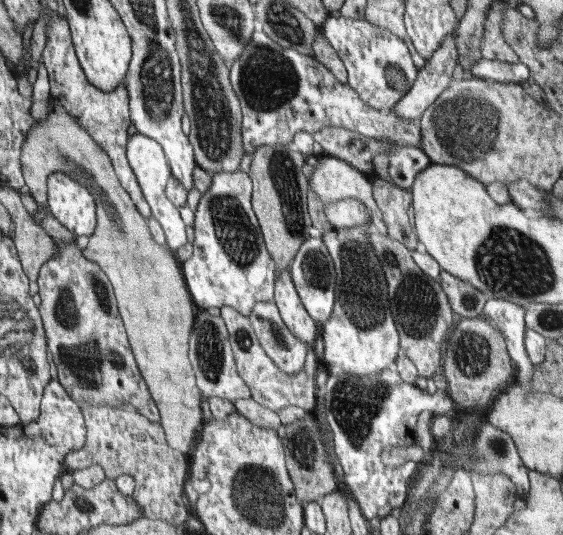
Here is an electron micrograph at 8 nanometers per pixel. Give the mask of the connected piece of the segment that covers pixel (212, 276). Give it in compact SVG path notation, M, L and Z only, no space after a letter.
M247 171L214 172L209 189L202 194L194 213L193 255L184 261L185 279L193 300L202 310L231 307L249 316L260 302L275 299L275 260L267 249L254 209L251 209L251 177Z

